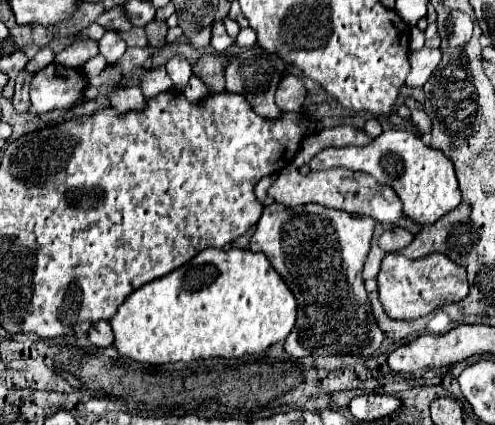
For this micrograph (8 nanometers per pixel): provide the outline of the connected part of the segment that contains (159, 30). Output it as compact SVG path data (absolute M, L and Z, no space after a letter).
M153 20L151 24L147 24L145 26L145 34L147 34L147 40L149 40L149 44L151 46L165 46L167 44L167 40L165 40L165 36L167 36L167 24L163 22L163 20Z

